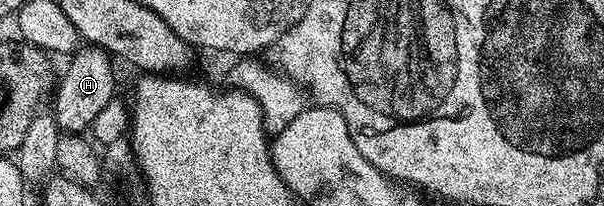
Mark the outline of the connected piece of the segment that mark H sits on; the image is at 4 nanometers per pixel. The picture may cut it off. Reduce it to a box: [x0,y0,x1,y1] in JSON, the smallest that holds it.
[53,47,117,135]

